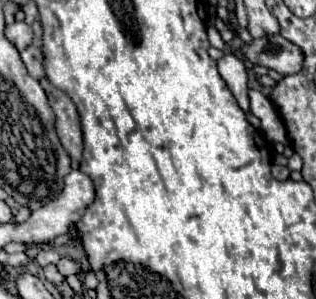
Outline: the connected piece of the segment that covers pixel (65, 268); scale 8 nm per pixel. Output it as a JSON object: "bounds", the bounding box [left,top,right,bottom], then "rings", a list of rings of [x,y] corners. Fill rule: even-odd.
{"bounds":[57,258,81,276],"rings":[[[63,258],[61,264],[57,264],[57,268],[59,268],[59,272],[61,272],[63,276],[81,274],[81,264],[79,264],[77,260],[73,260],[73,258]]]}

